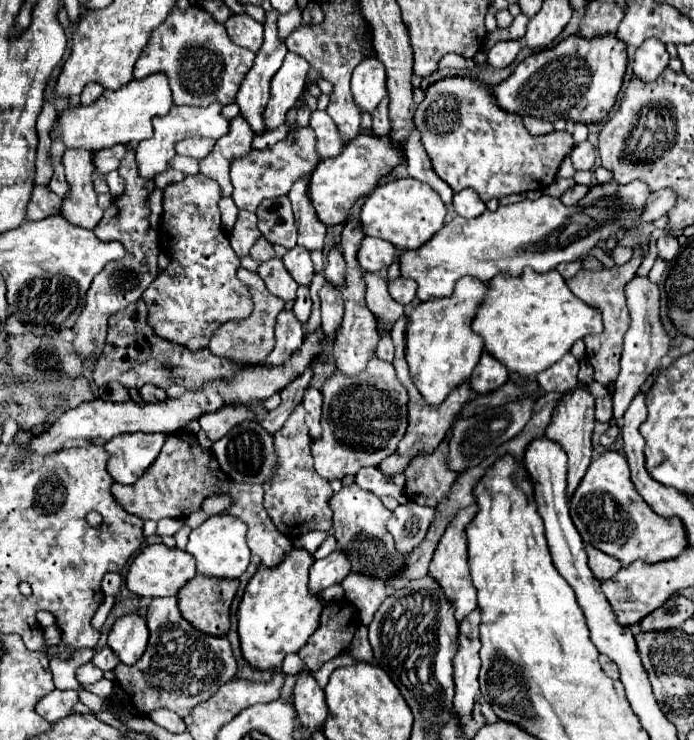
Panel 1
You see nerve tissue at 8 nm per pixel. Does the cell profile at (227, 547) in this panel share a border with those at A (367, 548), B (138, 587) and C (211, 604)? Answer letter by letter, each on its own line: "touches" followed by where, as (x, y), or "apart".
A: apart
B: touches (193, 559)
C: touches (216, 577)

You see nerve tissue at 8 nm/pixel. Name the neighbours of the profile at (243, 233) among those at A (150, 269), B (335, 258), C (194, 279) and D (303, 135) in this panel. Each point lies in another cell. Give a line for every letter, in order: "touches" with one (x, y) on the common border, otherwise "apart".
A: apart
B: apart
C: touches (232, 247)
D: touches (248, 210)

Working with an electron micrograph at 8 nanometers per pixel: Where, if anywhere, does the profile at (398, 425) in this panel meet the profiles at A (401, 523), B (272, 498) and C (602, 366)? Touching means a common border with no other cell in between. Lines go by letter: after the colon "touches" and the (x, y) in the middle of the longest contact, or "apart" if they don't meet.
A: apart
B: touches (313, 464)
C: apart

